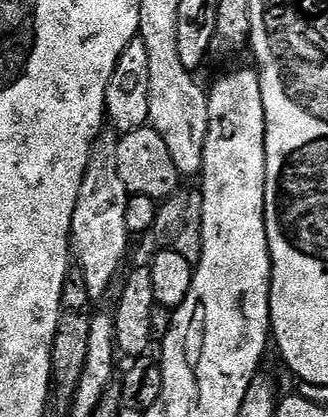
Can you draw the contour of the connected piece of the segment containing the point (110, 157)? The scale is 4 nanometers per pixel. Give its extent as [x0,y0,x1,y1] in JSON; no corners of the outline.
[70,146,128,300]

